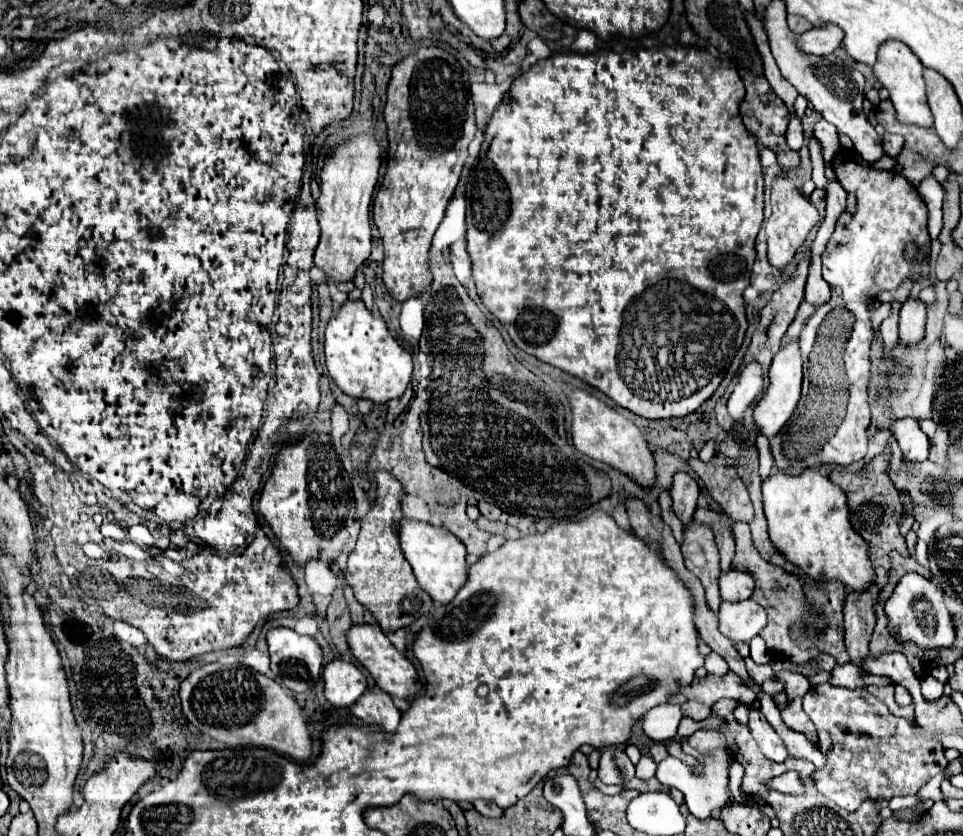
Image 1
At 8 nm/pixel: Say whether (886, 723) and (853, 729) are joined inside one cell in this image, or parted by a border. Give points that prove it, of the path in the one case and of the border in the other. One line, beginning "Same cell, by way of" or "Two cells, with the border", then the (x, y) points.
Same cell, by way of (868, 721)

